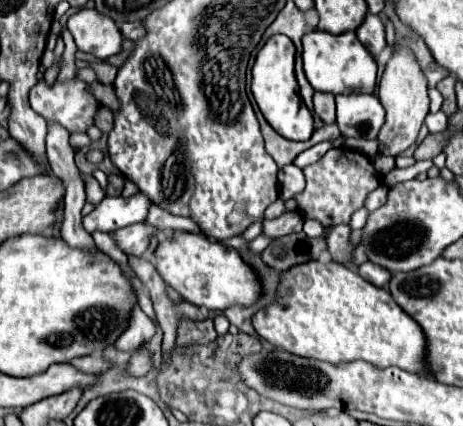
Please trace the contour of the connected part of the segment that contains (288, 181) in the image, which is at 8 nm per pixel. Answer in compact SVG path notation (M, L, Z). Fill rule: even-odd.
M285 165L283 169L279 169L279 185L281 185L281 199L291 199L295 197L299 191L305 189L305 177L303 171L297 165Z

